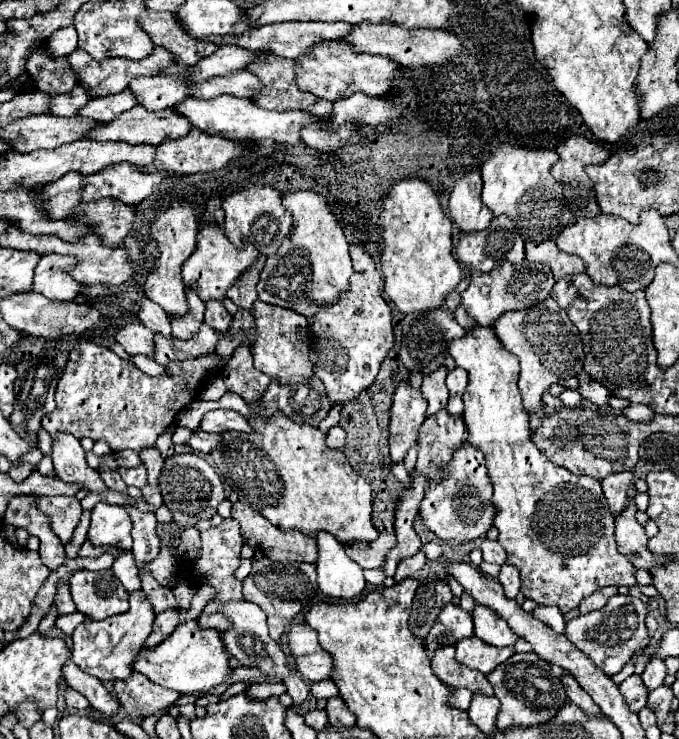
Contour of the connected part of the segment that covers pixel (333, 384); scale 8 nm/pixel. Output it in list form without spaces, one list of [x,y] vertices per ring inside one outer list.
[[[352,246],[350,258],[354,264],[354,274],[350,276],[348,290],[340,292],[334,306],[328,306],[314,318],[308,318],[312,328],[310,358],[314,362],[314,376],[324,382],[326,394],[334,404],[348,402],[366,390],[374,382],[380,364],[388,356],[388,350],[394,346],[392,312],[380,294],[382,276],[364,246]]]

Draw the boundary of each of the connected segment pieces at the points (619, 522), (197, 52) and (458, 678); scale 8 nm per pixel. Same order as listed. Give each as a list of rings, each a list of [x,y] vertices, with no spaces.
[[[632,486],[632,488],[628,488],[628,508],[624,508],[624,512],[620,512],[620,516],[614,516],[614,524],[616,524],[614,536],[616,536],[620,552],[636,568],[650,570],[652,566],[658,566],[658,556],[654,556],[646,548],[648,536],[644,534],[644,528],[634,518],[636,510],[638,510],[634,504],[634,496],[636,496],[636,488]]]
[[[144,10],[138,18],[138,24],[150,36],[154,46],[168,48],[168,52],[172,52],[176,56],[178,64],[186,64],[186,66],[198,64],[202,58],[206,58],[218,50],[216,44],[208,44],[208,42],[190,38],[180,28],[180,24],[174,20],[174,16],[170,12]]]
[[[444,646],[434,652],[432,656],[432,670],[434,674],[452,688],[468,688],[472,692],[480,692],[486,696],[492,696],[492,686],[486,680],[484,674],[460,664],[454,658],[456,648],[454,646]]]

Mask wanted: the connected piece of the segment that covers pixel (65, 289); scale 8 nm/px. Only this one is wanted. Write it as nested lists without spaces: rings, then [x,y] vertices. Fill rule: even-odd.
[[[60,254],[40,256],[36,264],[32,292],[38,292],[50,300],[66,300],[66,302],[78,296],[80,282],[76,282],[66,272],[66,266],[74,262],[76,262],[74,256],[60,256]]]

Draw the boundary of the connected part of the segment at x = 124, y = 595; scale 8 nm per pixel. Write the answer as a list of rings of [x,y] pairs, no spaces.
[[[80,570],[68,580],[76,608],[92,620],[104,620],[128,610],[128,592],[112,570]]]

